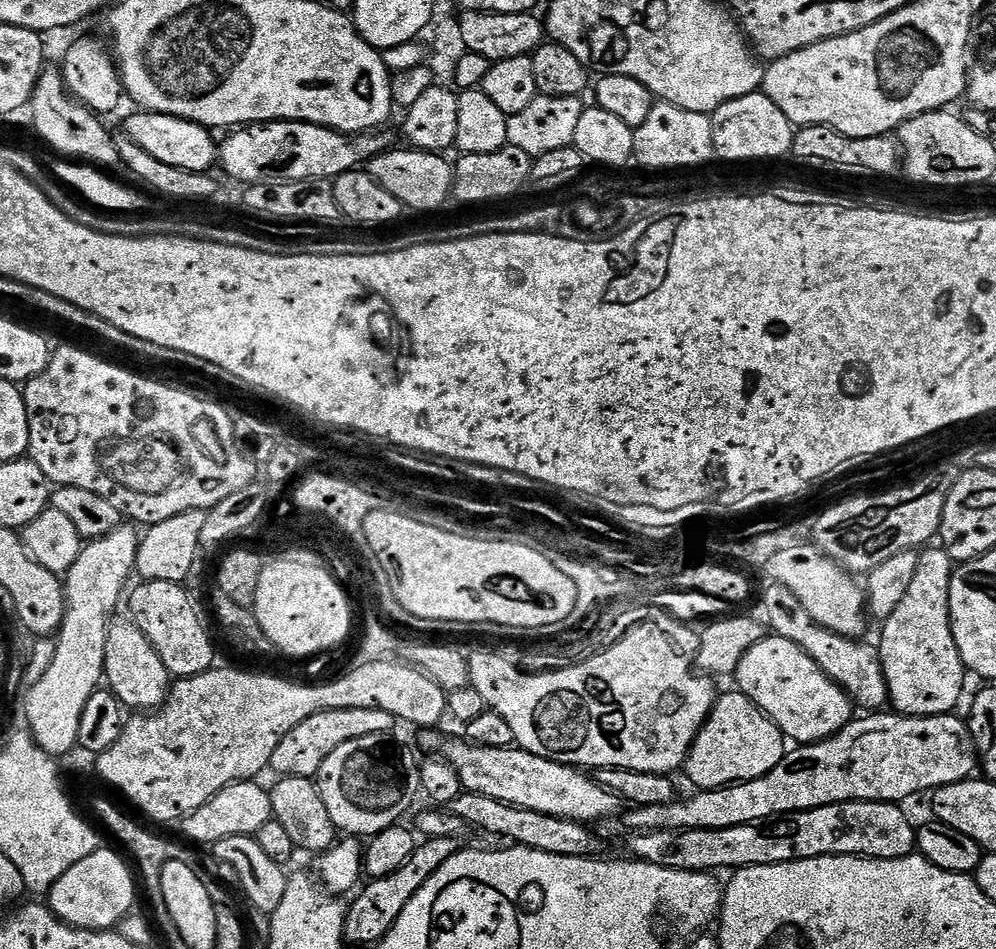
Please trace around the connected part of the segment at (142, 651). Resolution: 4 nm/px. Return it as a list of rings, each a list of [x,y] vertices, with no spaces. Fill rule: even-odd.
[[[113,619],[106,634],[104,680],[107,687],[128,710],[155,710],[164,703],[170,687],[170,673],[162,662],[158,650],[150,646],[146,634],[130,619]]]

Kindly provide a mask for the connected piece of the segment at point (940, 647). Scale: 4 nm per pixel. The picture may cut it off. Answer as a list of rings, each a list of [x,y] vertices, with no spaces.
[[[928,546],[920,552],[918,570],[914,570],[914,579],[910,581],[910,590],[906,590],[906,598],[898,602],[898,610],[883,621],[878,639],[882,666],[886,674],[888,698],[891,707],[901,716],[946,716],[960,700],[964,692],[964,676],[966,669],[958,654],[958,646],[952,633],[950,618],[950,582],[954,571],[954,562],[943,547]]]

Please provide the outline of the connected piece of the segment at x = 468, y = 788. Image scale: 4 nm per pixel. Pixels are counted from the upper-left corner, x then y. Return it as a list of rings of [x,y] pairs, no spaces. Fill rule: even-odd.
[[[459,739],[446,741],[442,756],[452,765],[466,792],[486,794],[486,798],[498,798],[507,804],[538,810],[538,814],[550,814],[563,820],[593,822],[621,811],[620,797],[604,788],[587,771],[538,758],[538,754],[530,754],[524,748],[488,748],[485,744]]]

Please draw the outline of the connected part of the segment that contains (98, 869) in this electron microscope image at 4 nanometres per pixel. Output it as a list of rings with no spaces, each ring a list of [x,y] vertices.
[[[107,846],[96,849],[94,854],[82,858],[78,866],[70,866],[52,891],[47,893],[46,904],[59,920],[64,920],[74,928],[89,928],[95,932],[115,929],[133,911],[138,884],[132,881],[132,872],[124,865],[124,860]]]

